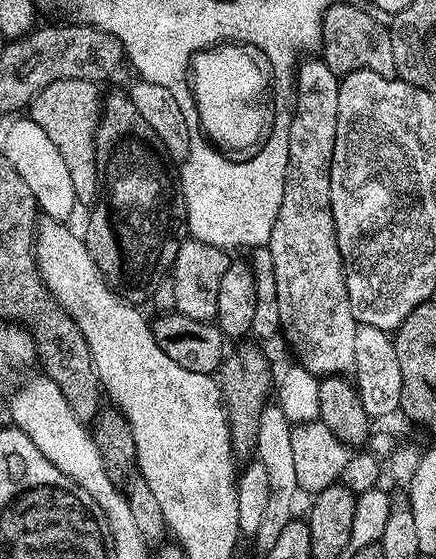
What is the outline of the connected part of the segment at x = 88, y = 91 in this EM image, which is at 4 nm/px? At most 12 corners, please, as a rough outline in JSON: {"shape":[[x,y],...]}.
{"shape":[[56,81],[28,116],[60,150],[82,206],[100,200],[94,148],[104,100]]}

